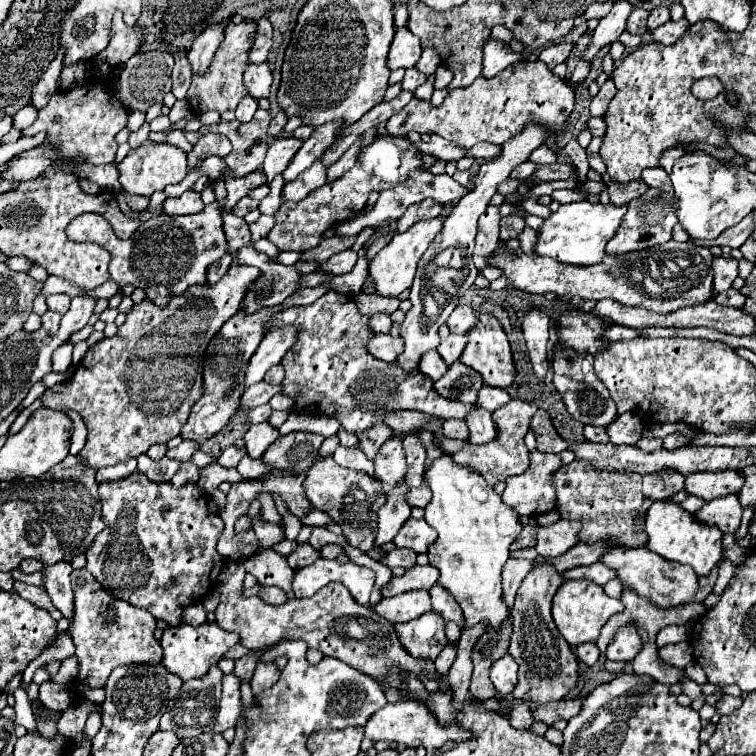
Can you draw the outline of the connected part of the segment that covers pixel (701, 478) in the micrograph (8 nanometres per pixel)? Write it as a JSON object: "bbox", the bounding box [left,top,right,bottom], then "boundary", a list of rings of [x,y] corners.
{"bbox":[685,471,745,501],"boundary":[[[705,471],[705,473],[691,473],[685,477],[685,489],[691,495],[703,497],[707,501],[739,493],[743,485],[745,475],[741,475],[739,471]]]}

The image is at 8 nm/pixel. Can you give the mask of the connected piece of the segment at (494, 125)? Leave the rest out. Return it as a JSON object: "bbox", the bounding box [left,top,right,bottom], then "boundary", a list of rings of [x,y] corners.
{"bbox":[387,61,575,149],"boundary":[[[519,61],[491,79],[479,77],[469,87],[453,89],[441,107],[431,107],[429,101],[413,99],[413,103],[389,119],[387,129],[391,135],[407,135],[411,129],[417,133],[437,133],[463,149],[471,149],[479,141],[501,145],[513,135],[519,135],[529,123],[549,127],[549,139],[555,139],[565,133],[573,111],[575,91],[565,79],[553,75],[543,61]]]}

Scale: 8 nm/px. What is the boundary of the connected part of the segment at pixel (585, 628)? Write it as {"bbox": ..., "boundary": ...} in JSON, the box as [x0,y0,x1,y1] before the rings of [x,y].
{"bbox":[553,579,623,647],"boundary":[[[577,579],[577,581],[565,581],[559,591],[555,593],[553,597],[553,619],[555,619],[555,625],[561,633],[563,639],[569,641],[571,647],[577,647],[581,643],[595,643],[599,633],[601,633],[601,627],[617,613],[623,611],[623,603],[619,599],[613,599],[613,597],[607,597],[603,587],[587,581],[587,579]]]}

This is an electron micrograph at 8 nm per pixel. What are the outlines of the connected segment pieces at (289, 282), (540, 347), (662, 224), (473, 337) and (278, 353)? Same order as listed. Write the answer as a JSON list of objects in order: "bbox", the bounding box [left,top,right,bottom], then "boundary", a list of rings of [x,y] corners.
[{"bbox":[239,245,299,313],"boundary":[[[253,245],[239,249],[239,263],[255,265],[261,269],[261,279],[255,281],[243,301],[247,313],[253,313],[265,305],[281,305],[285,297],[295,293],[299,287],[299,271],[295,267],[281,265],[277,261],[269,261],[265,253],[255,251]]]},{"bbox":[523,311,549,381],"boundary":[[[529,311],[523,319],[523,333],[531,357],[533,371],[539,381],[545,381],[549,371],[549,359],[547,359],[547,339],[549,339],[549,319],[541,311]]]},{"bbox":[605,189,677,255],"boundary":[[[649,189],[645,195],[641,195],[639,199],[633,199],[629,203],[629,209],[625,213],[625,219],[619,227],[619,231],[615,233],[615,237],[607,243],[605,251],[609,255],[627,255],[633,251],[643,251],[647,247],[655,247],[655,245],[663,245],[671,239],[671,231],[673,225],[677,223],[677,215],[675,215],[675,199],[661,199],[659,191]]]},{"bbox":[461,313,517,389],"boundary":[[[483,313],[483,315],[479,315],[477,327],[473,327],[467,337],[469,337],[469,343],[467,343],[467,347],[465,347],[463,355],[461,355],[461,363],[475,369],[483,377],[485,385],[499,387],[499,389],[511,387],[513,381],[515,381],[517,369],[515,369],[515,363],[513,363],[513,353],[511,353],[507,335],[505,335],[503,327],[499,325],[499,321],[493,315]]]},{"bbox":[243,327,297,389],"boundary":[[[277,327],[263,337],[261,345],[257,347],[255,355],[249,359],[249,365],[245,369],[245,377],[243,377],[245,389],[263,381],[265,371],[277,365],[283,359],[283,355],[289,351],[289,347],[295,343],[295,335],[297,335],[297,327]]]}]

